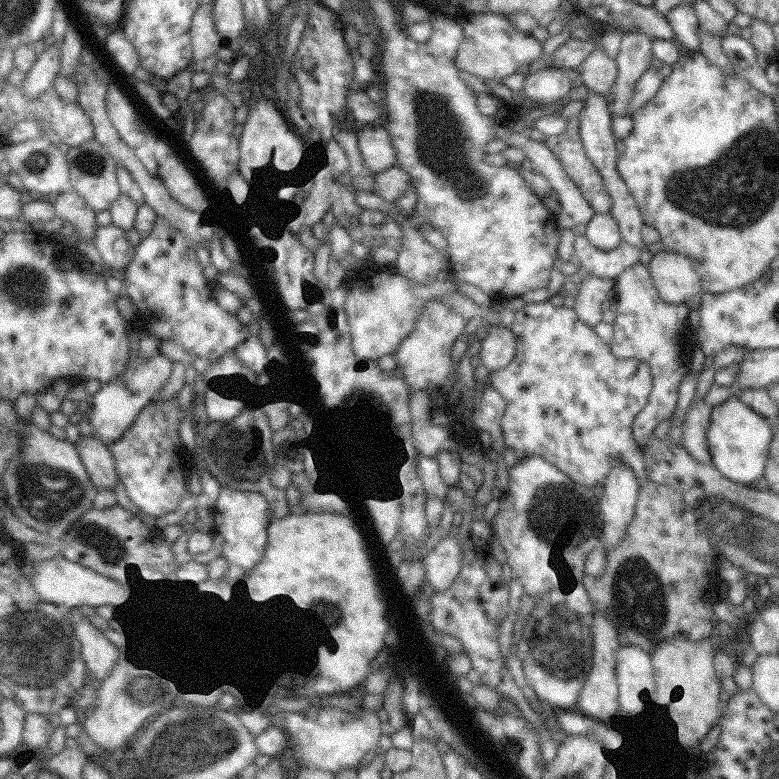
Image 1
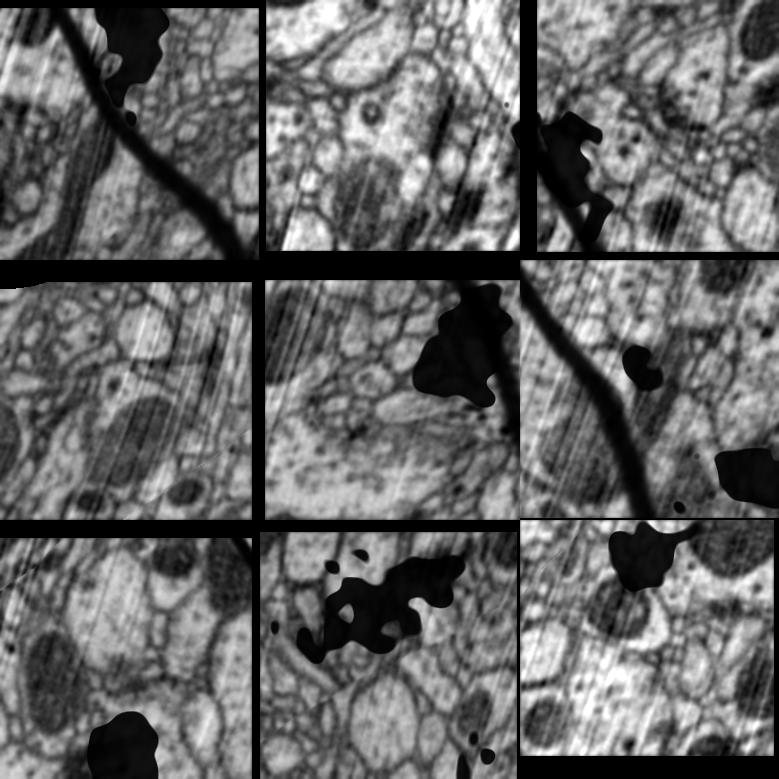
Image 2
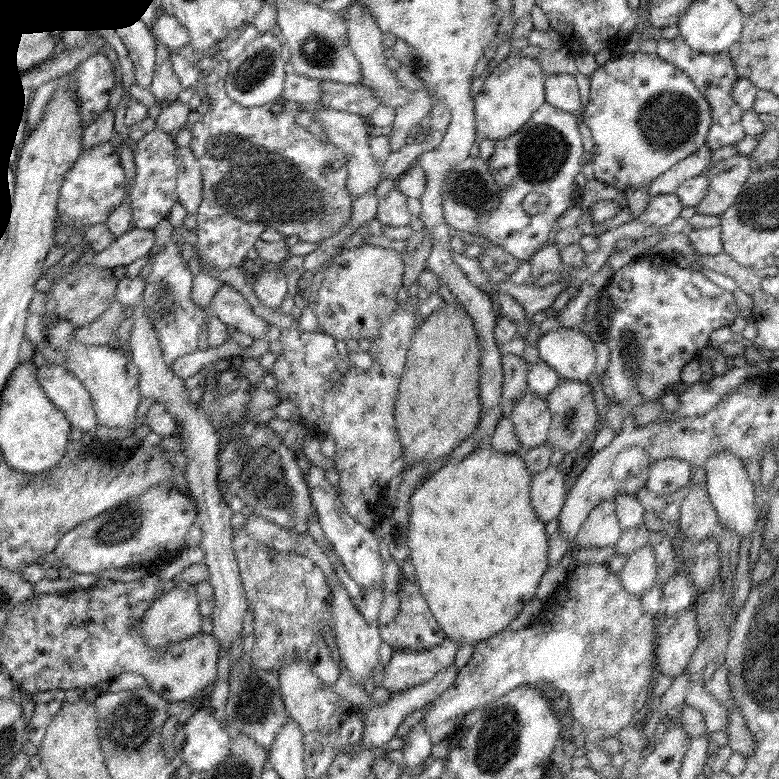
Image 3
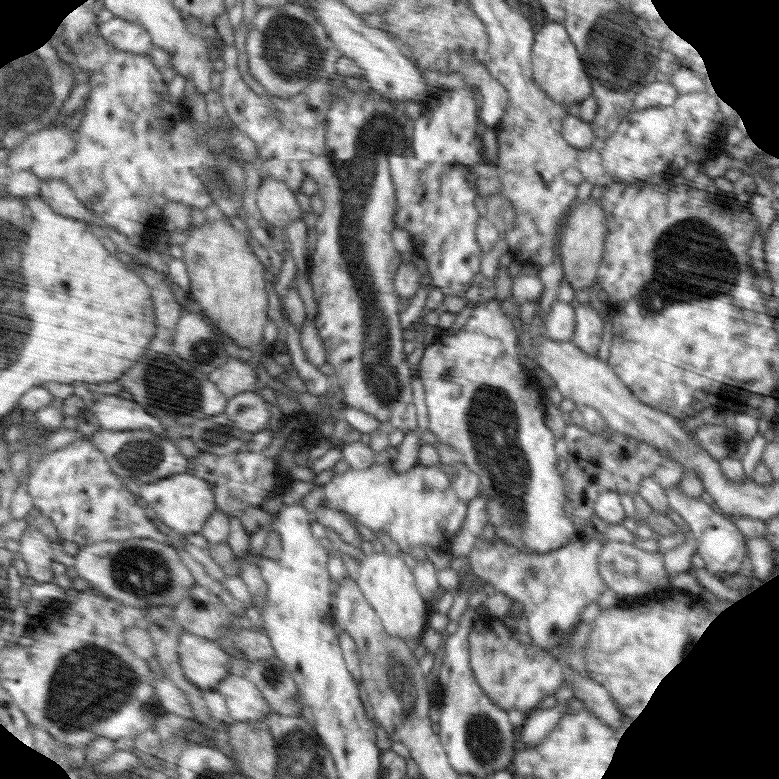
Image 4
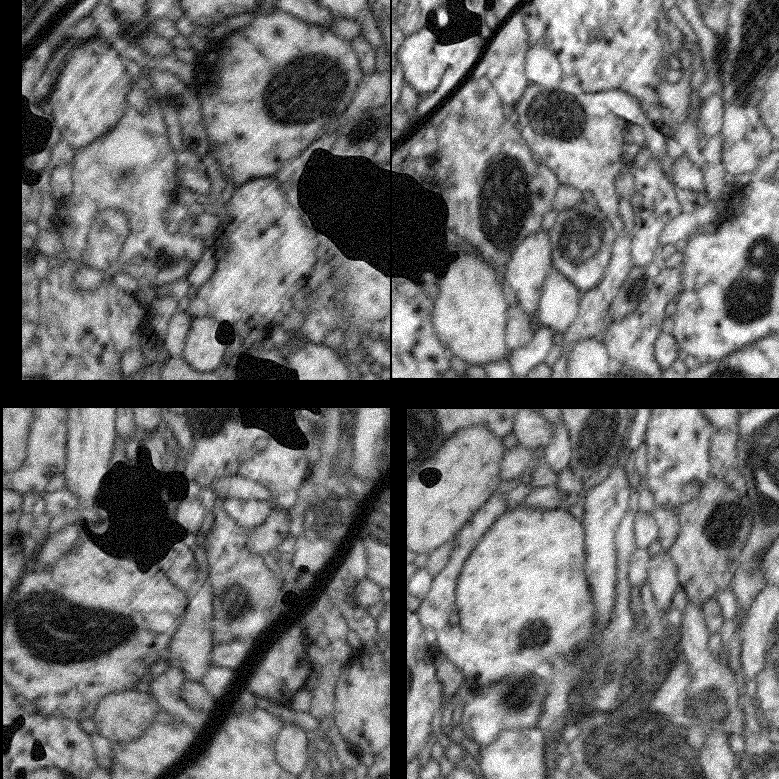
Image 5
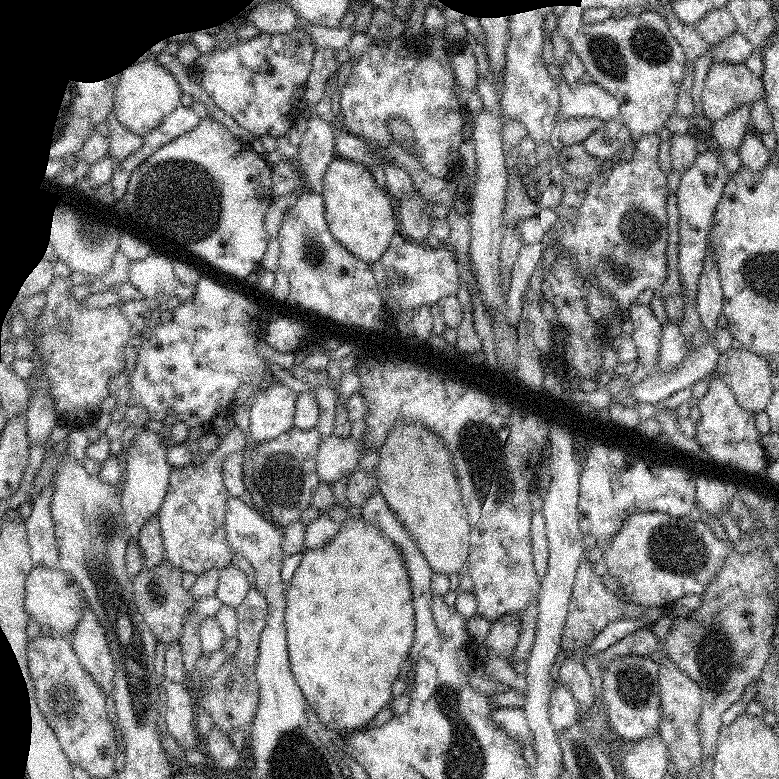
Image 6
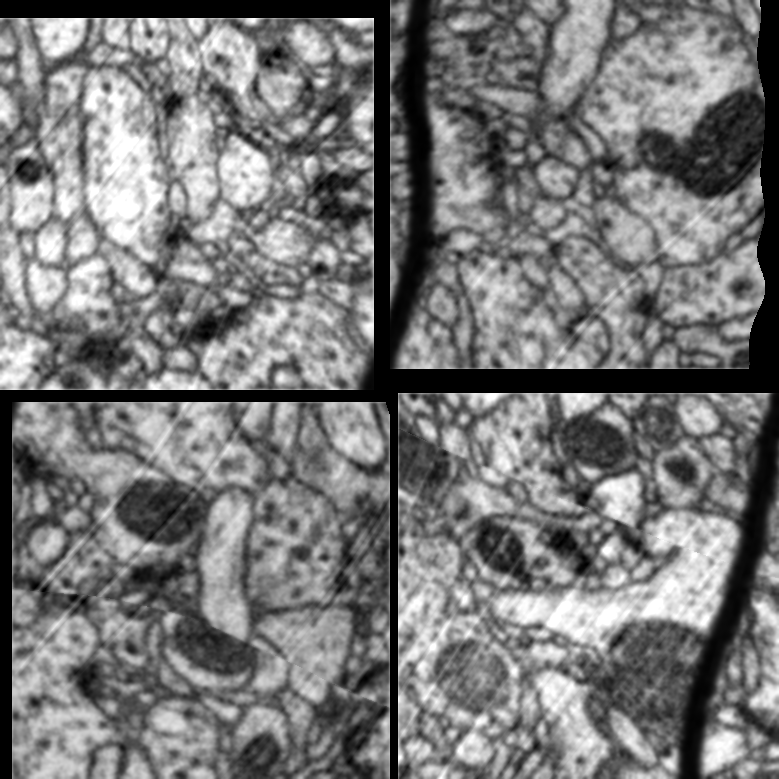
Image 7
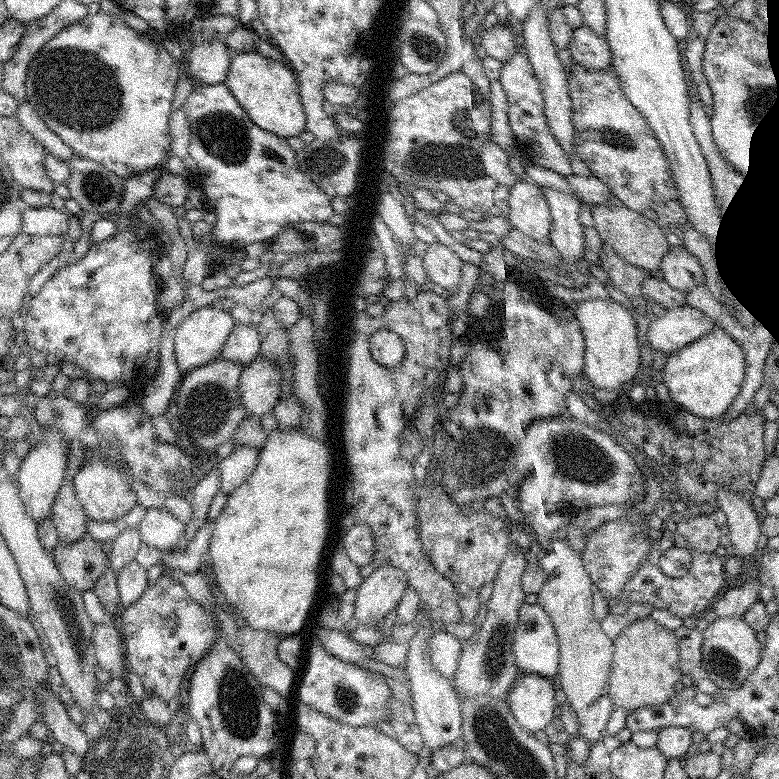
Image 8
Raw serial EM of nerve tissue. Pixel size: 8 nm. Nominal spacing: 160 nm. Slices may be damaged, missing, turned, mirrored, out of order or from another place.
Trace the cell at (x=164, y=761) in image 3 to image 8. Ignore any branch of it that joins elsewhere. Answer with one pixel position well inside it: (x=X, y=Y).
(x=585, y=655)

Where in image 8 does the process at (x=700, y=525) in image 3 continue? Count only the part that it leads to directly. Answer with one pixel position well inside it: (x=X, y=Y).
(x=70, y=521)

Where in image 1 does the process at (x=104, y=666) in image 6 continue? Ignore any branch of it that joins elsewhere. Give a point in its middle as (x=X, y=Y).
(x=101, y=654)

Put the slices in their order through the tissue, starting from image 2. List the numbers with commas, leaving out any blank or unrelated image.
2, 4, 7, 1, 5, 6, 8, 3

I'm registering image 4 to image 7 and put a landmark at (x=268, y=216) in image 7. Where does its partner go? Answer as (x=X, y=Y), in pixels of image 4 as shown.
(x=381, y=544)

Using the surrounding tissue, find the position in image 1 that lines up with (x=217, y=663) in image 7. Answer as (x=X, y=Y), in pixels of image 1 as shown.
(x=561, y=669)

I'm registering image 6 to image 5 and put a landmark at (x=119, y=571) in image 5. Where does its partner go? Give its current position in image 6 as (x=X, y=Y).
(x=754, y=199)

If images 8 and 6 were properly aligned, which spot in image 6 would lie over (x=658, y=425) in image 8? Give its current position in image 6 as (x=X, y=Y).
(x=772, y=513)

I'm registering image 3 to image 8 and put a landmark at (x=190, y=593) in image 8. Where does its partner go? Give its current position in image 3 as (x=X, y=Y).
(x=568, y=606)

